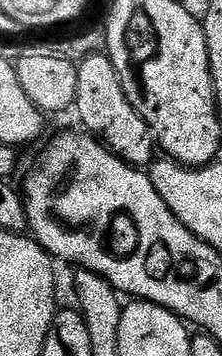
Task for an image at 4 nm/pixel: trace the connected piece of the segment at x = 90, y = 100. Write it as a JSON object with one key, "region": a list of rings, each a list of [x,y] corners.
{"region":[[[93,53],[83,61],[77,62],[76,99],[78,117],[85,128],[97,137],[110,152],[135,167],[146,167],[155,160],[156,142],[148,123],[132,107],[121,86],[120,75],[110,62],[107,54]]]}

